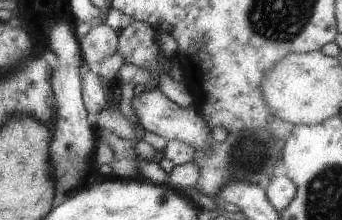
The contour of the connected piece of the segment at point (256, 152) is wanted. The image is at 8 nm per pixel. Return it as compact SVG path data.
M147 87L132 101L132 108L139 120L140 126L165 141L180 141L192 149L192 160L198 177L195 188L201 195L213 198L228 184L247 182L266 190L273 177L273 170L279 162L279 152L282 152L283 142L272 135L269 129L256 127L227 133L223 142L215 142L211 136L212 128L197 112L195 106L181 107L167 99L156 88Z

